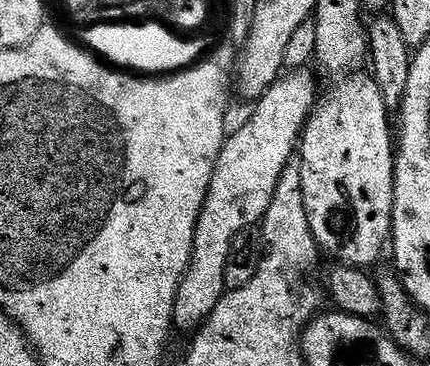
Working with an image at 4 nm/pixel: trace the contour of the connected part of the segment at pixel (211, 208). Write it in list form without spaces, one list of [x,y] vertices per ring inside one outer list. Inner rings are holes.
[[[308,68],[300,69],[274,81],[260,94],[258,101],[261,102],[254,107],[249,122],[238,133],[228,134],[215,163],[211,187],[195,227],[189,270],[181,280],[173,304],[173,324],[177,329],[200,330],[222,297],[226,296],[227,259],[238,244],[237,236],[247,232],[252,225],[253,228],[260,226],[267,207],[271,207],[271,199],[283,171],[298,152],[309,114],[318,104],[317,81],[309,72]]]

